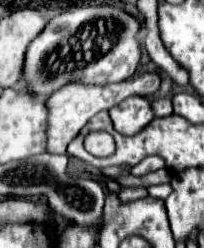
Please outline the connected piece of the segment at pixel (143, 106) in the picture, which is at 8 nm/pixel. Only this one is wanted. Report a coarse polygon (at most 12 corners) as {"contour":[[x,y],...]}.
{"contour":[[140,95],[110,109],[114,129],[140,133],[152,119],[150,101]]}

